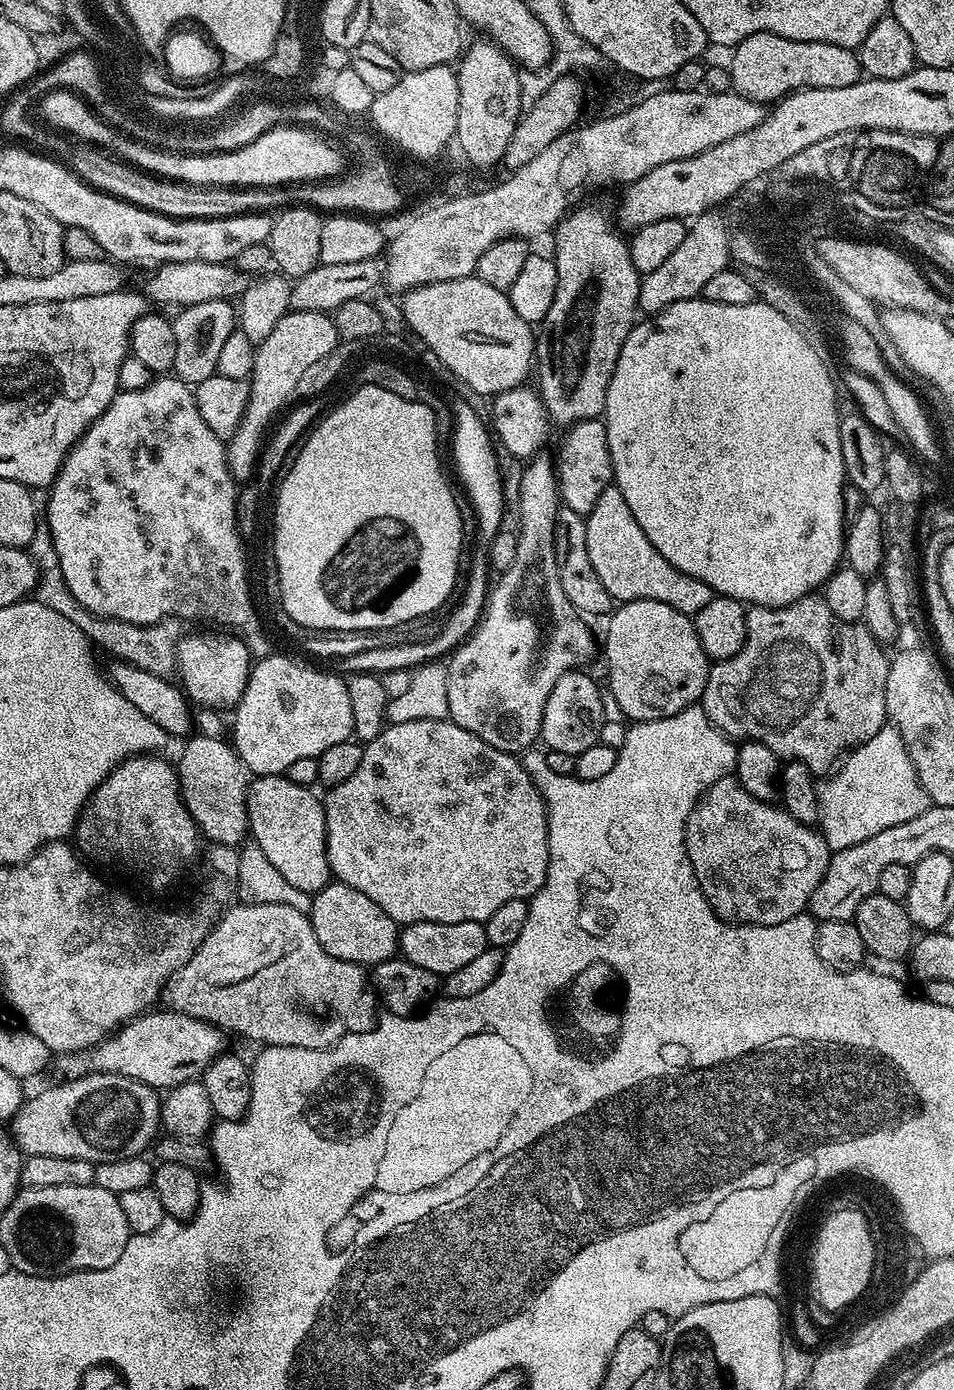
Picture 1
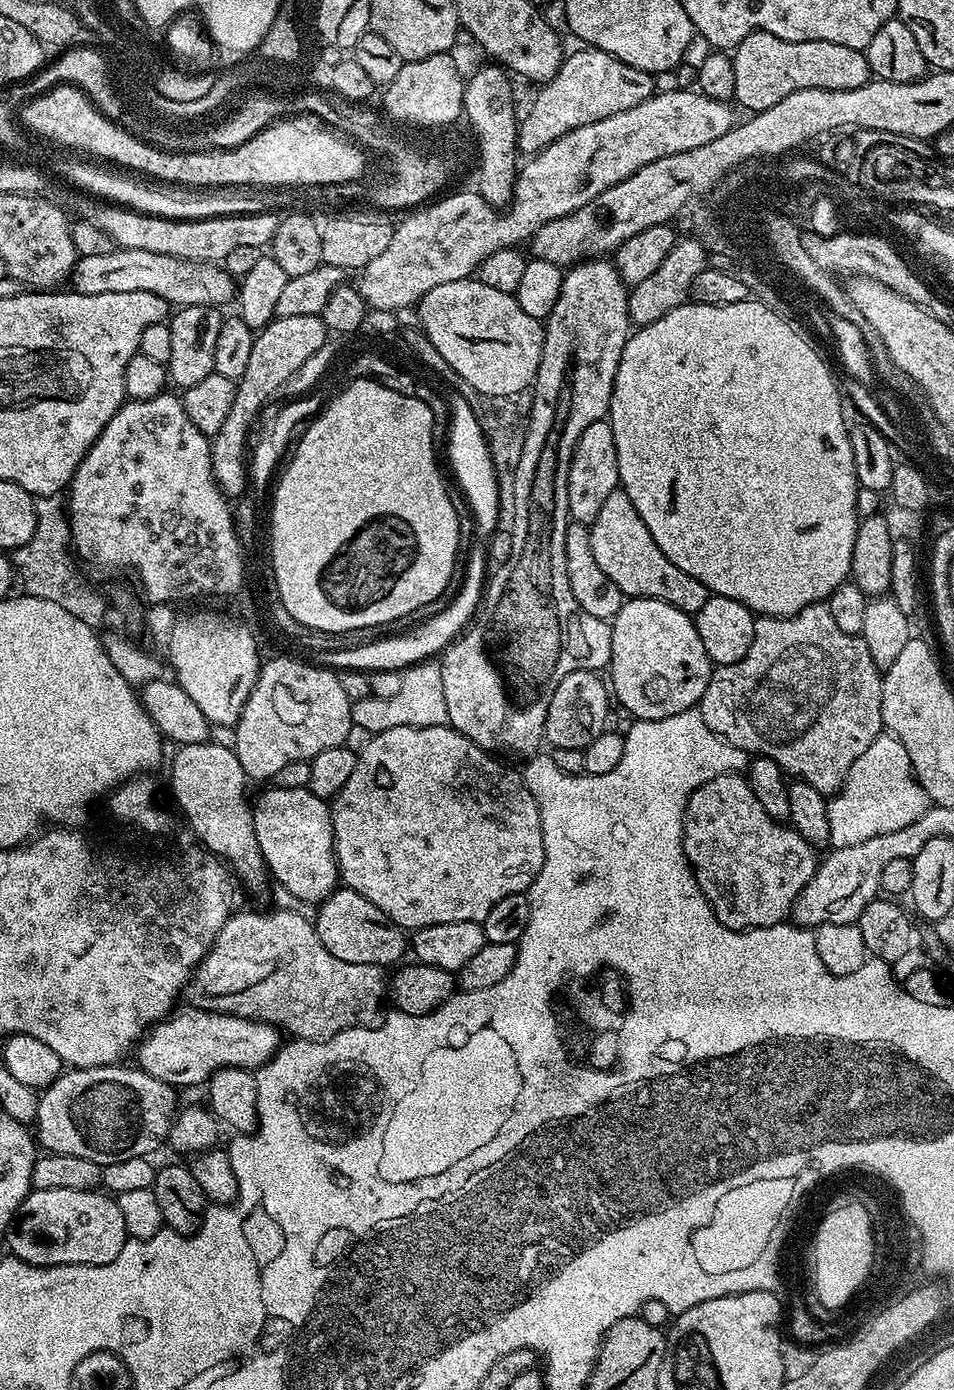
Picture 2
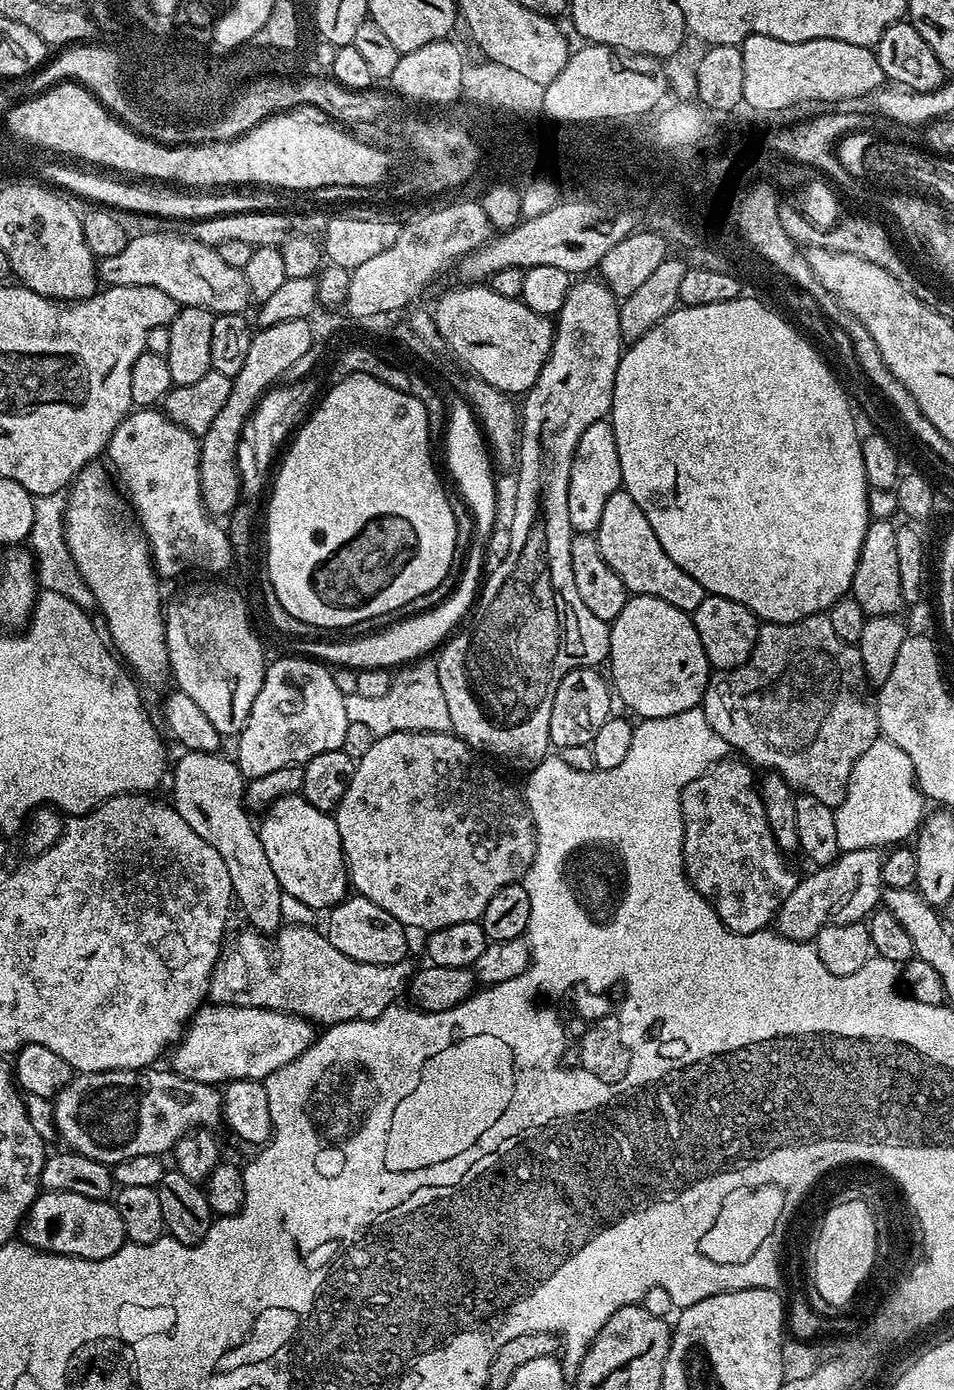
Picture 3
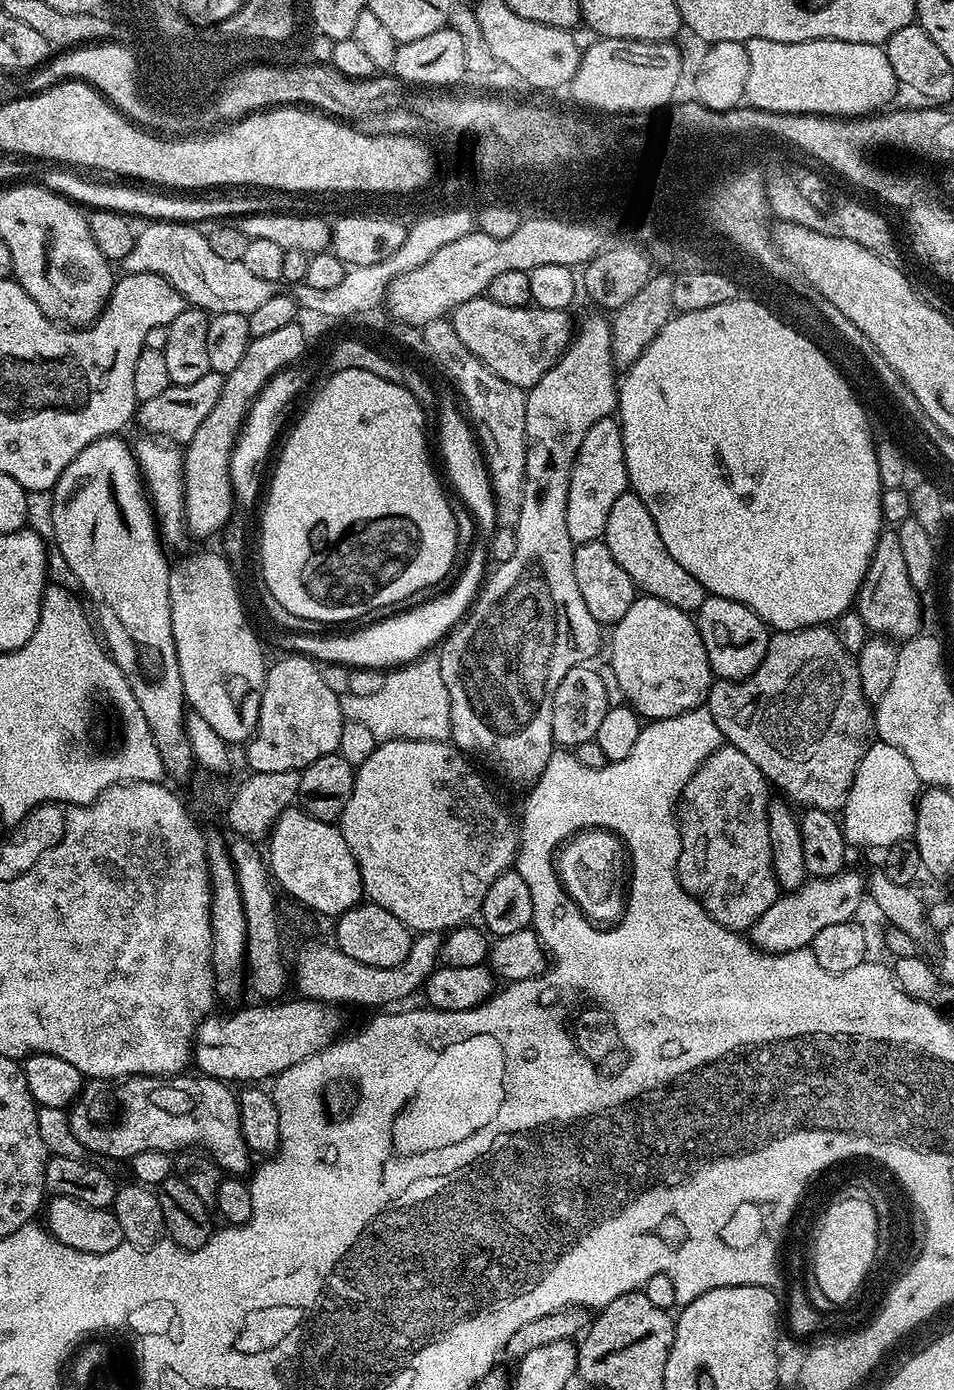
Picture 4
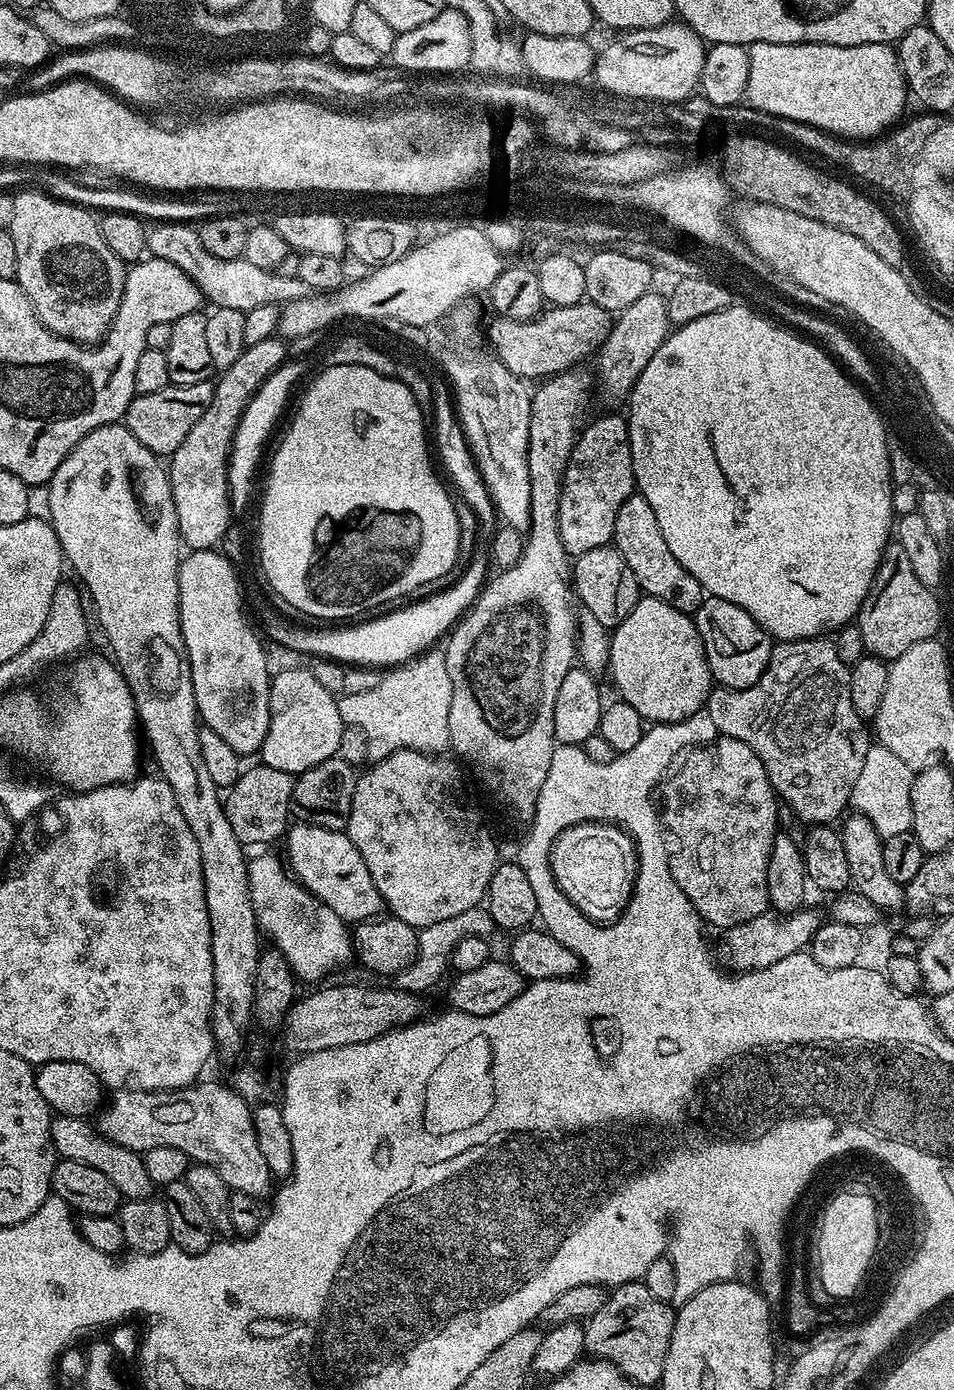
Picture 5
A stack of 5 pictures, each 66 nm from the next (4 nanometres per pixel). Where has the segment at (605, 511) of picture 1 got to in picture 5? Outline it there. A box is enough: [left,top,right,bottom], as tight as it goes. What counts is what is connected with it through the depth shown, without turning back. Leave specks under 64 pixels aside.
[612,494,705,614]

